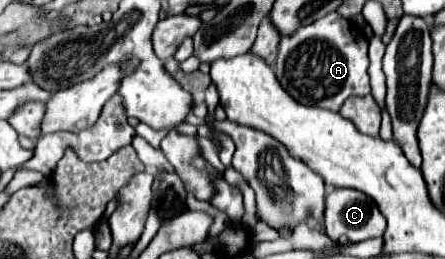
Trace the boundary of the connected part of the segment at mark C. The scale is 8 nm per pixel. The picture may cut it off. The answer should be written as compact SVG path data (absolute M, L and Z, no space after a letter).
M339 188L327 194L323 226L331 240L347 236L351 242L361 242L367 238L381 238L387 222L367 194Z

